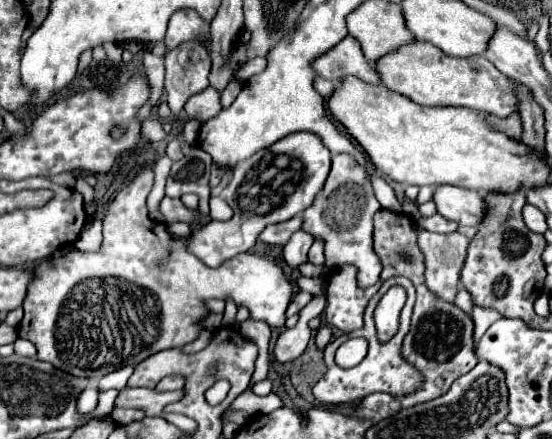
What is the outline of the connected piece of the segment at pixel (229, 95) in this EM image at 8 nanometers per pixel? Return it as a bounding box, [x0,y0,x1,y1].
[221,80,241,108]

